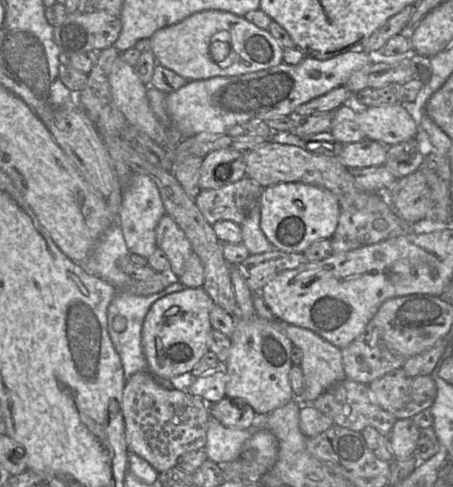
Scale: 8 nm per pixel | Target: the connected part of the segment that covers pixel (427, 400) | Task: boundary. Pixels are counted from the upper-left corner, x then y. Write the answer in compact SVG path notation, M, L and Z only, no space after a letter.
M402 368L372 381L368 388L374 402L397 420L412 418L429 409L437 394L431 375L410 377Z

